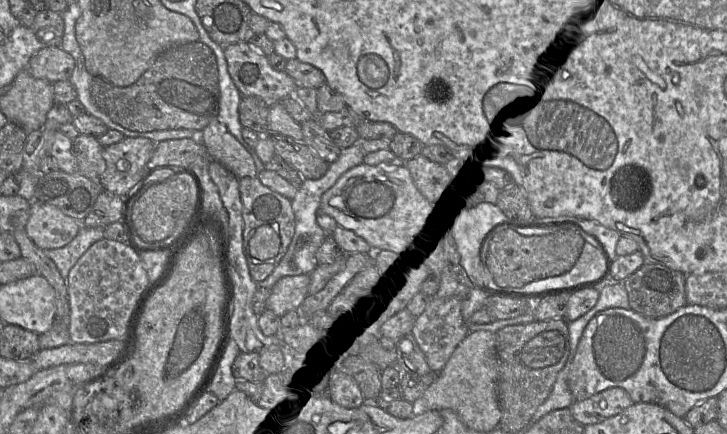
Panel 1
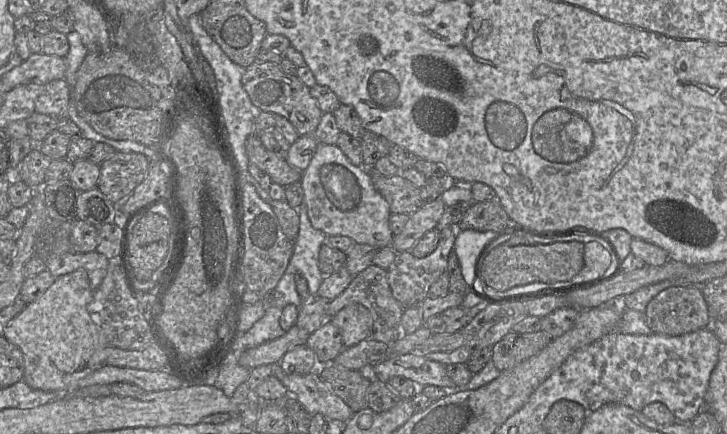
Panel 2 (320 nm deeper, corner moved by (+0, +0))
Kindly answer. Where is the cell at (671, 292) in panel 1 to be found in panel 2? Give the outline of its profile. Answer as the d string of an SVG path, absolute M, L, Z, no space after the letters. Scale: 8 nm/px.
M674 286L658 293L645 308L646 322L652 333L680 336L711 327L708 305L702 290L694 286Z

